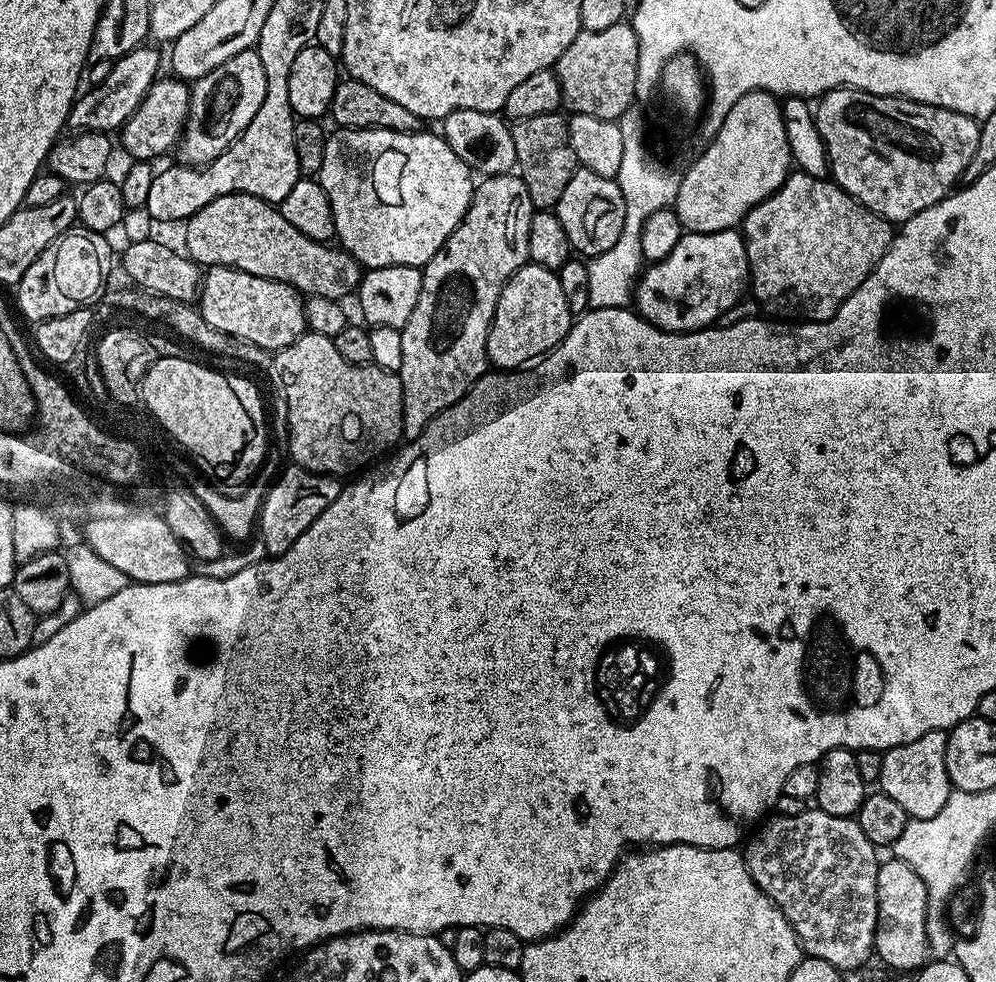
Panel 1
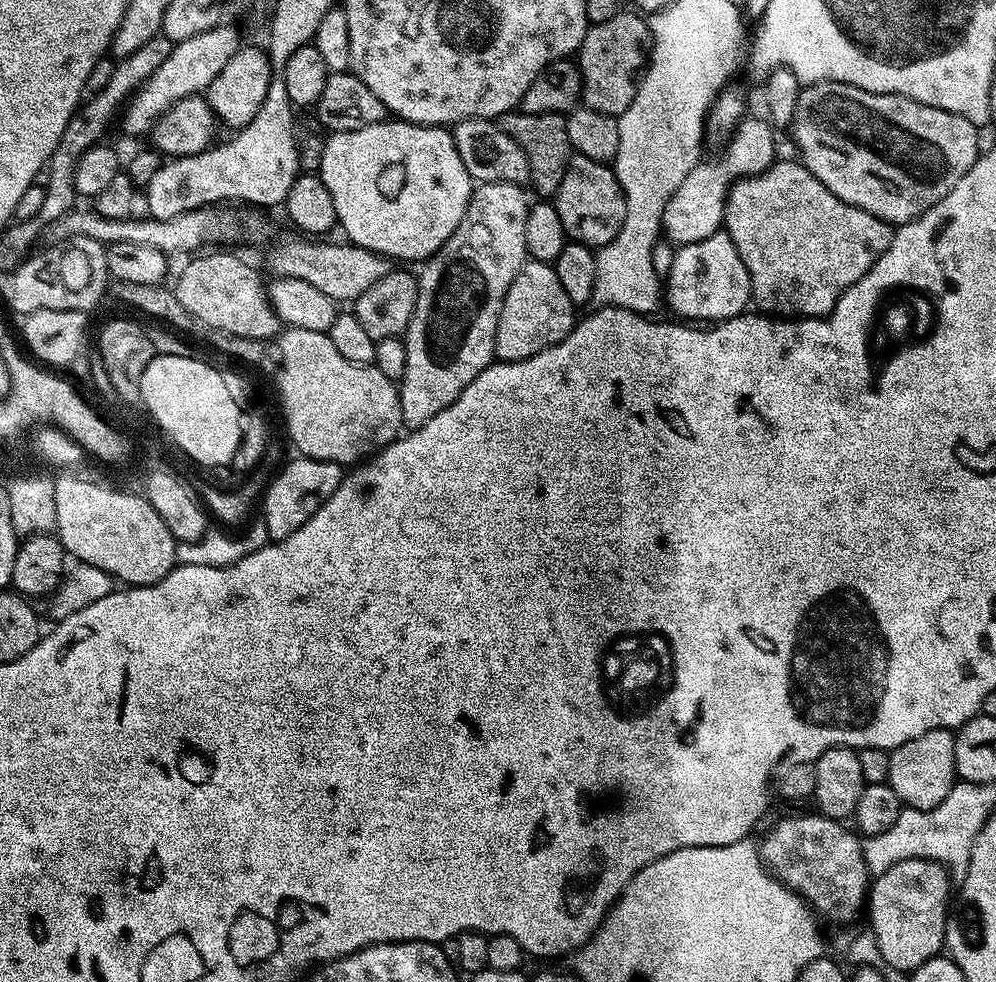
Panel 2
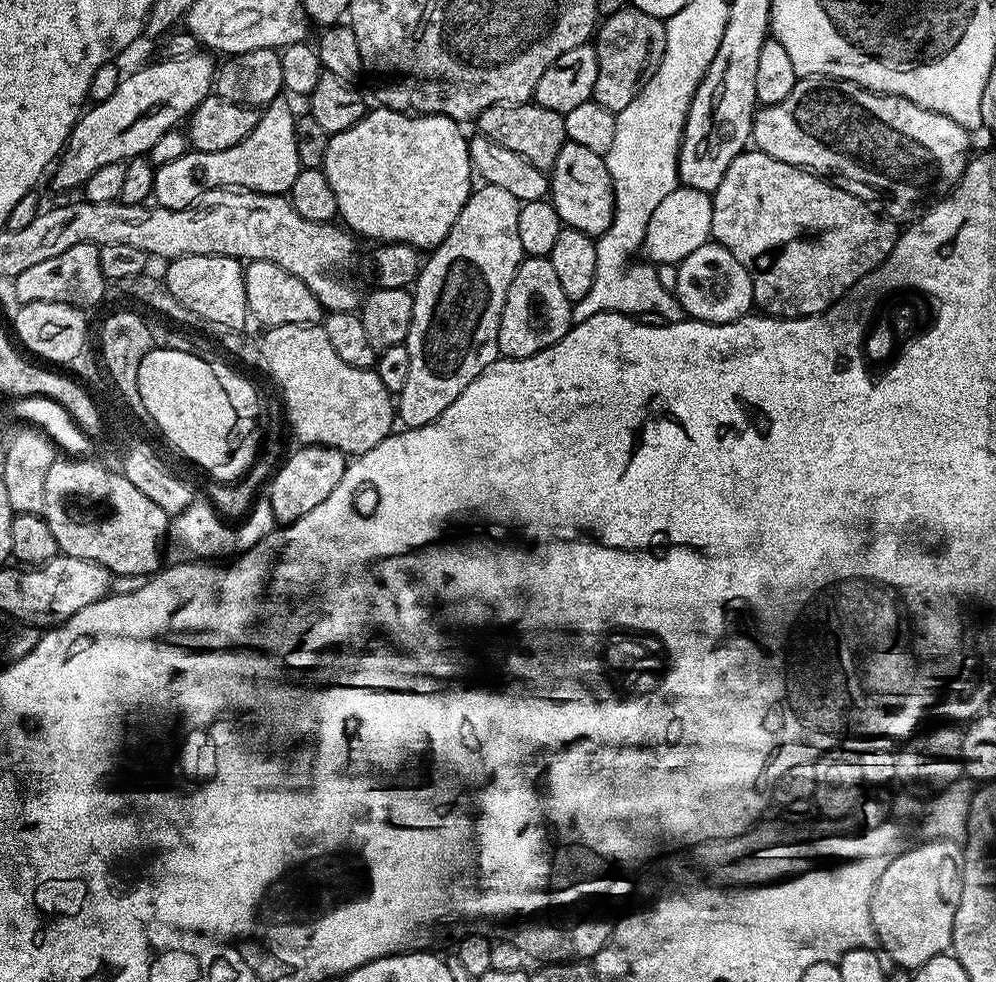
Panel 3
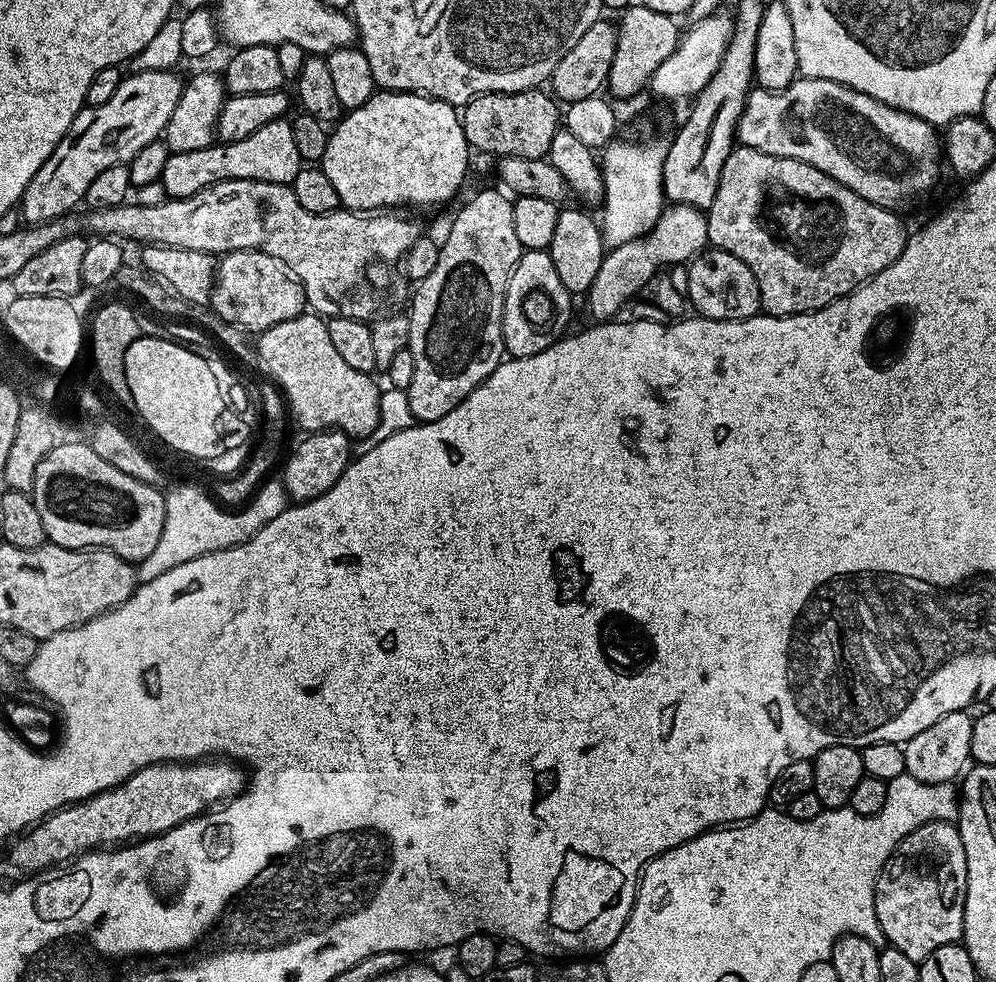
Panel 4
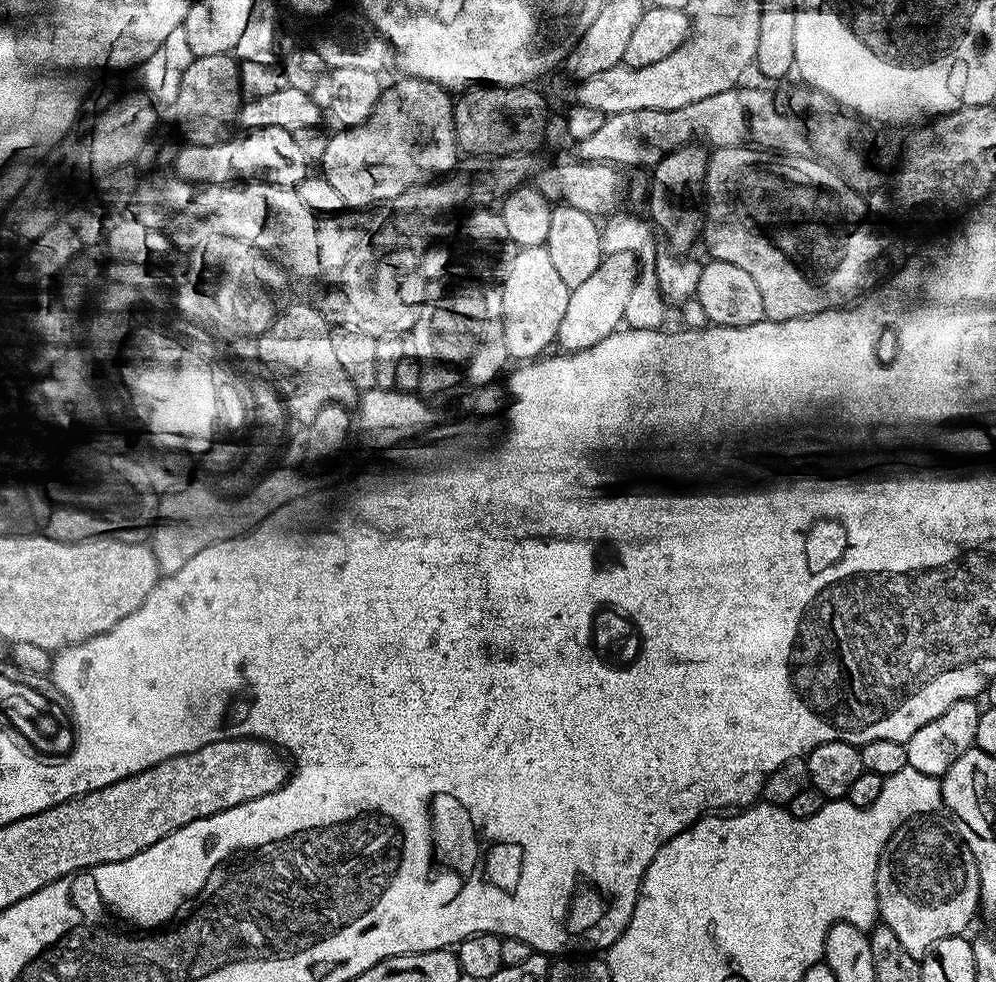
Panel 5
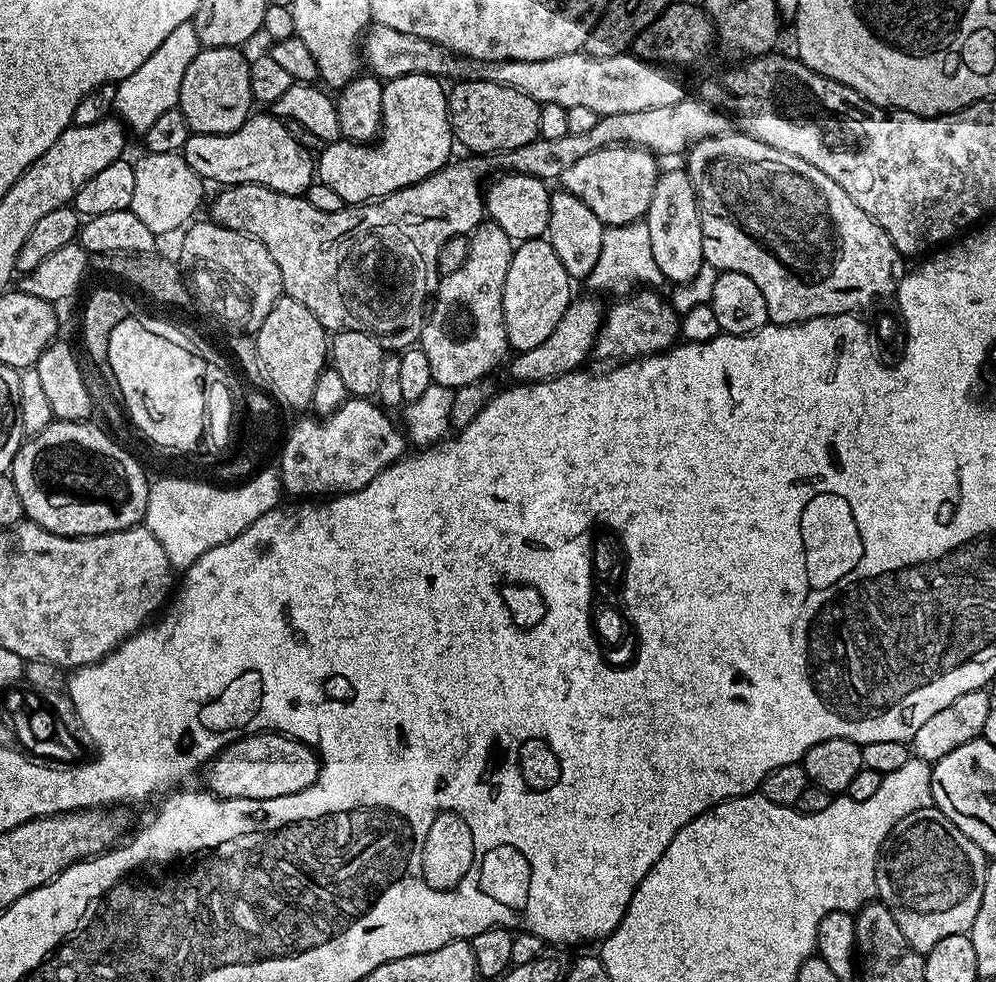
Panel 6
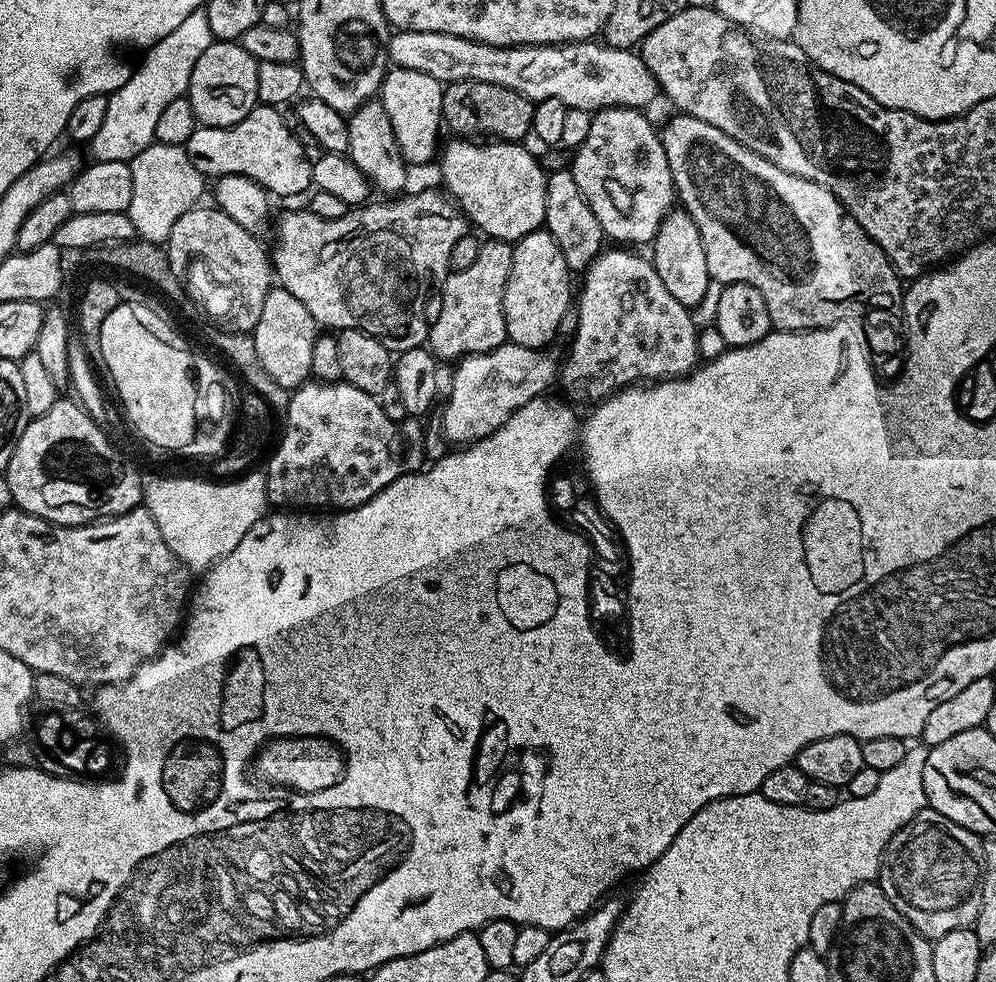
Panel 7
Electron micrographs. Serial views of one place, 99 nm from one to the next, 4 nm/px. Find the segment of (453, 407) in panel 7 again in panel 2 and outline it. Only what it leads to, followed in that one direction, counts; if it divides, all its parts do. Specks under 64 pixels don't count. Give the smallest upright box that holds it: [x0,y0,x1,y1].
[660,119,777,246]

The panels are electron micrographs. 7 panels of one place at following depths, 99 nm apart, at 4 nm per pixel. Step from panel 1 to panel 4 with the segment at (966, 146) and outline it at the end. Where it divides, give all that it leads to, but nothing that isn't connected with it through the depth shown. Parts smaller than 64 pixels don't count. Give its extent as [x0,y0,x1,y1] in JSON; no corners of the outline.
[738,76,942,209]

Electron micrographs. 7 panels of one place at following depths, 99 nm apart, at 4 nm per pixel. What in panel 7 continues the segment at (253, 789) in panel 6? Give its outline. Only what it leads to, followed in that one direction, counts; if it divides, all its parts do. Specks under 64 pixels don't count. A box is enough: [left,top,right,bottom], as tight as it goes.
[254,736,346,792]

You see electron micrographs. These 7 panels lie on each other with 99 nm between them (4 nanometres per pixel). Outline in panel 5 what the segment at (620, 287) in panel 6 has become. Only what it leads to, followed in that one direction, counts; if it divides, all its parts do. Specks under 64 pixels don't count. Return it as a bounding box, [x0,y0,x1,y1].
[601,210,686,333]

